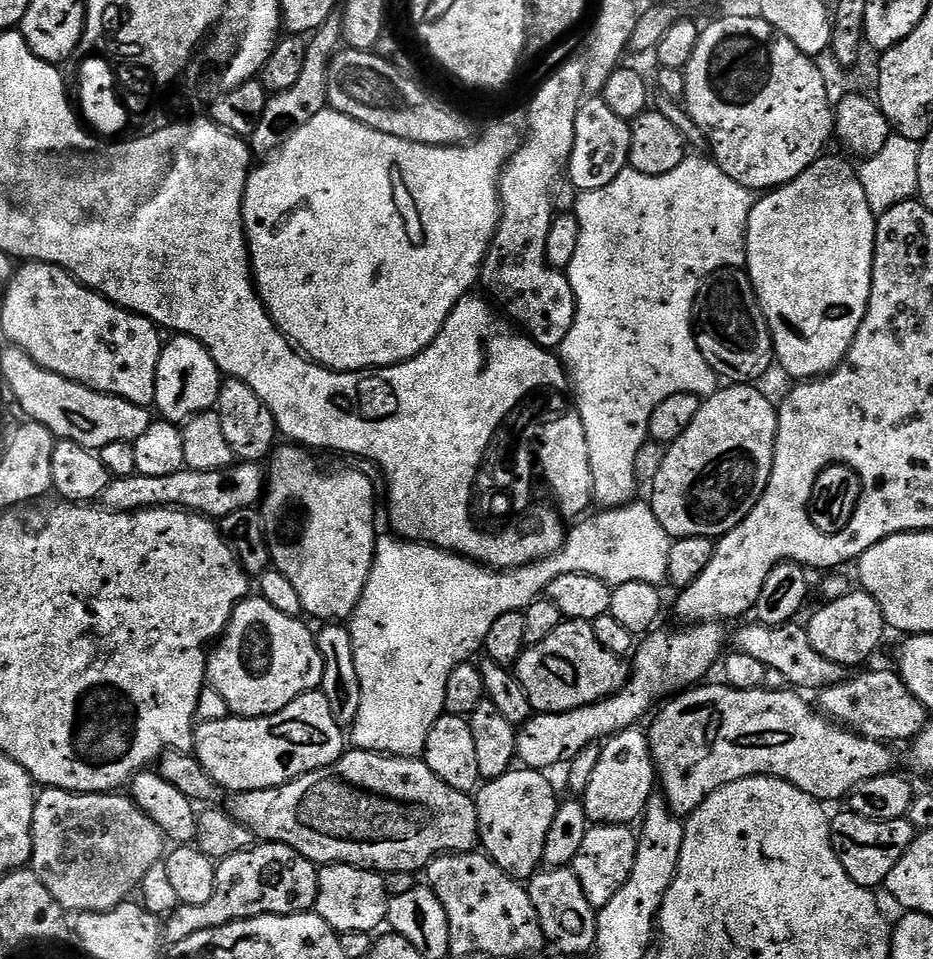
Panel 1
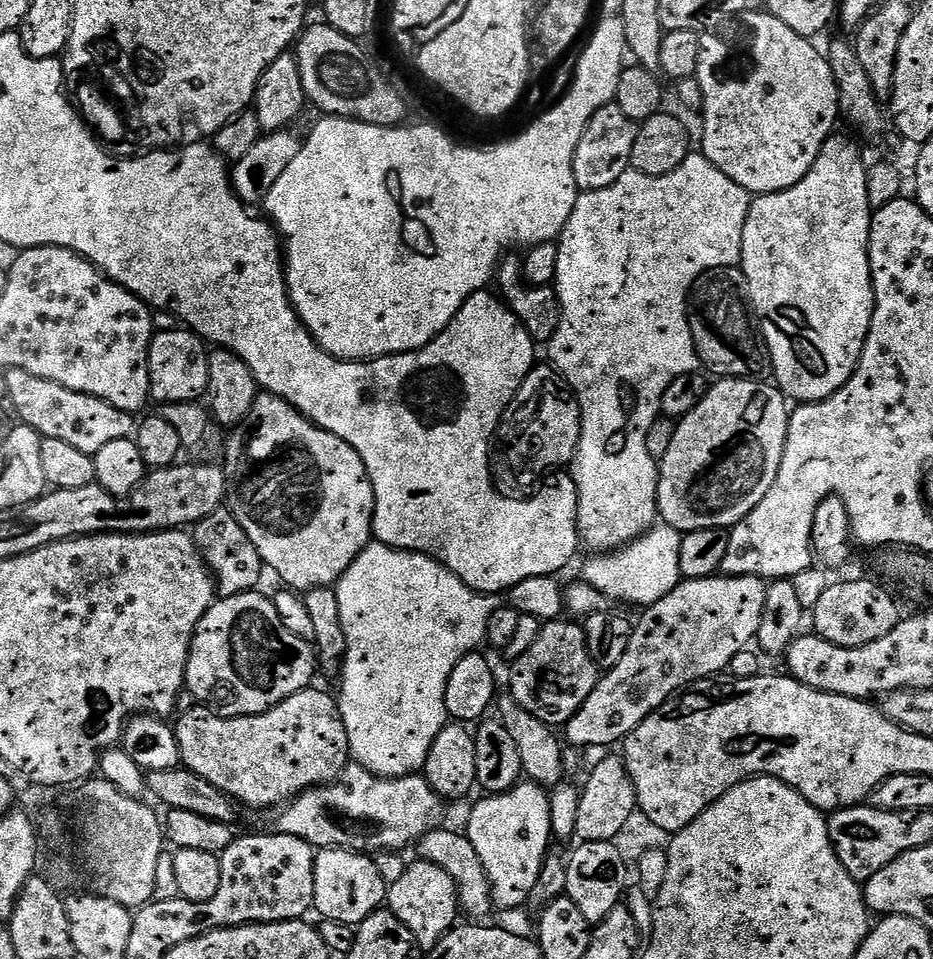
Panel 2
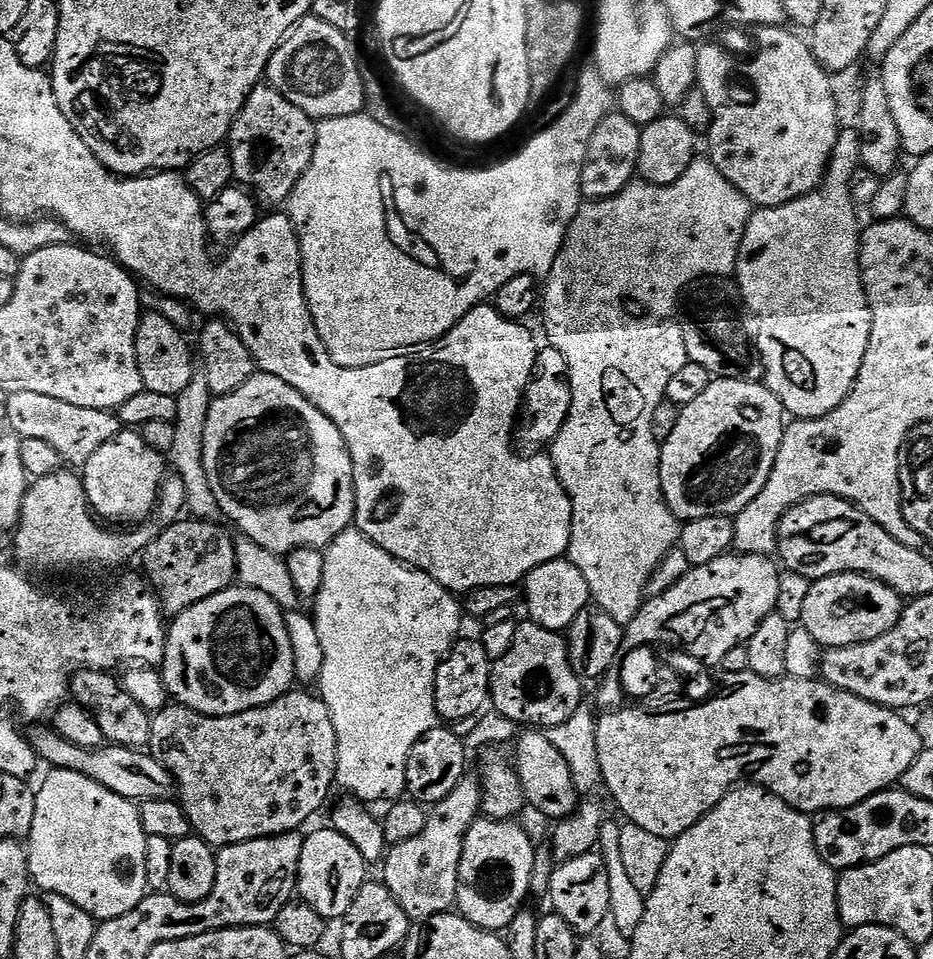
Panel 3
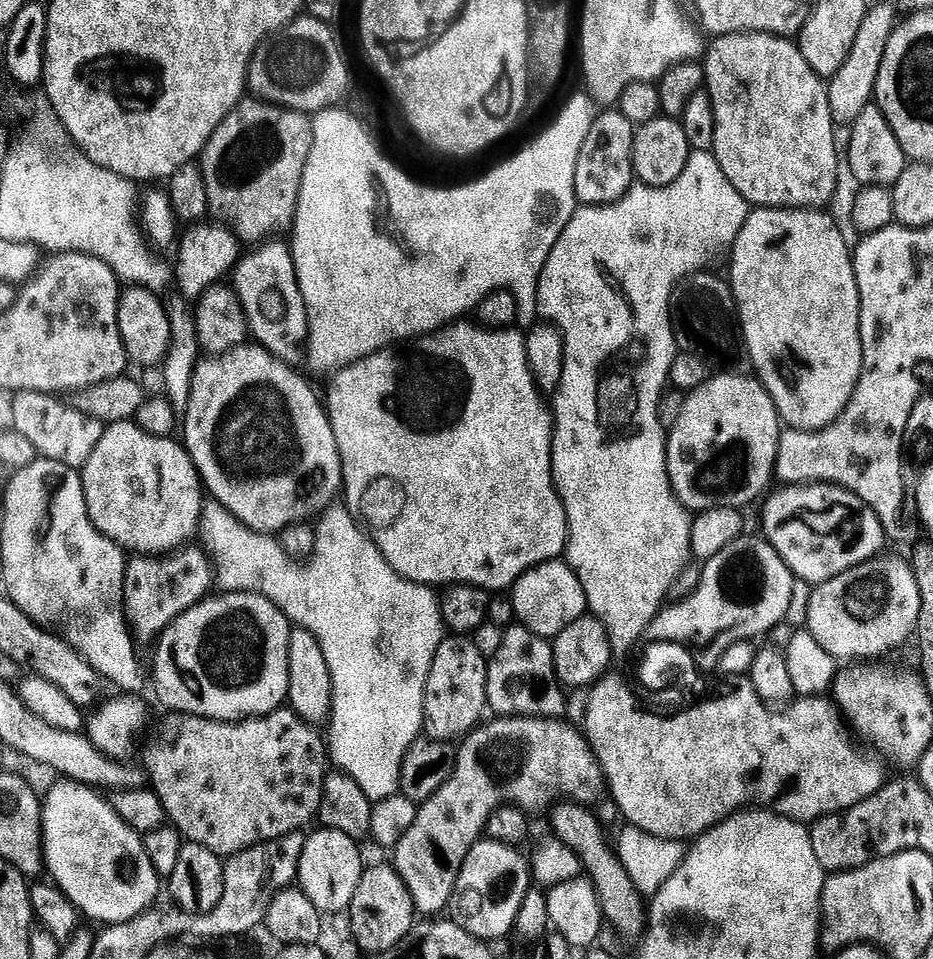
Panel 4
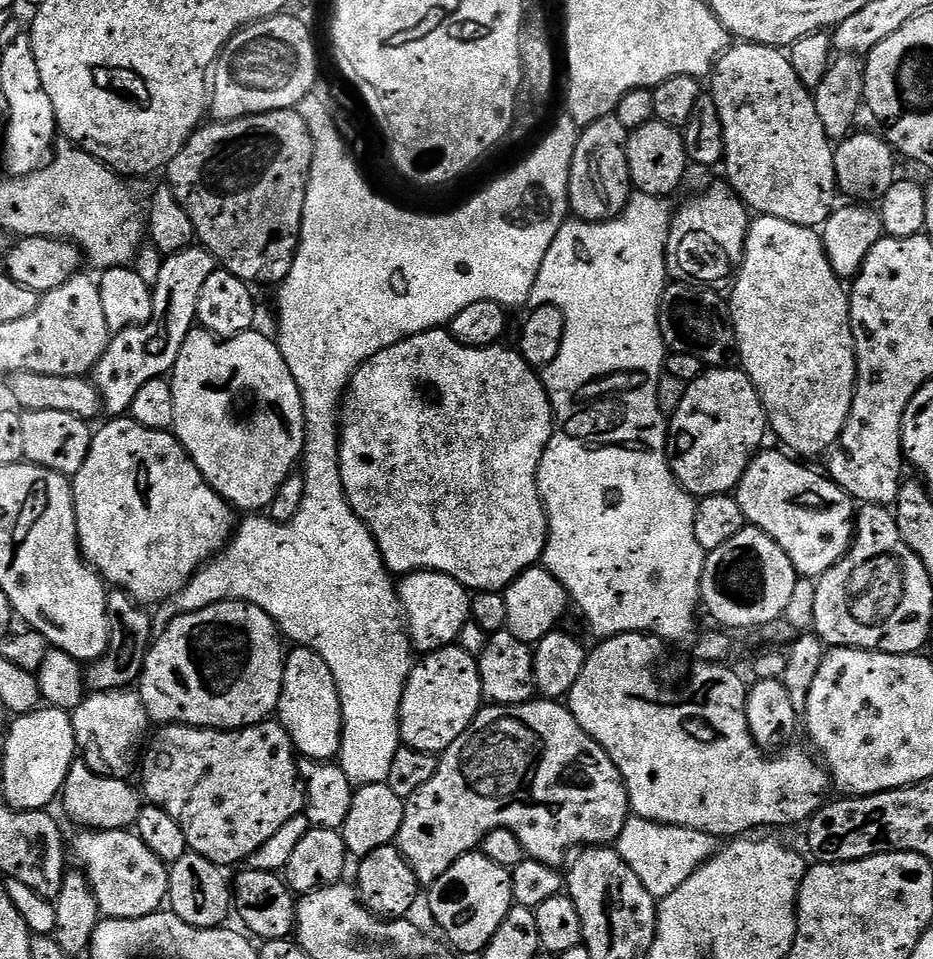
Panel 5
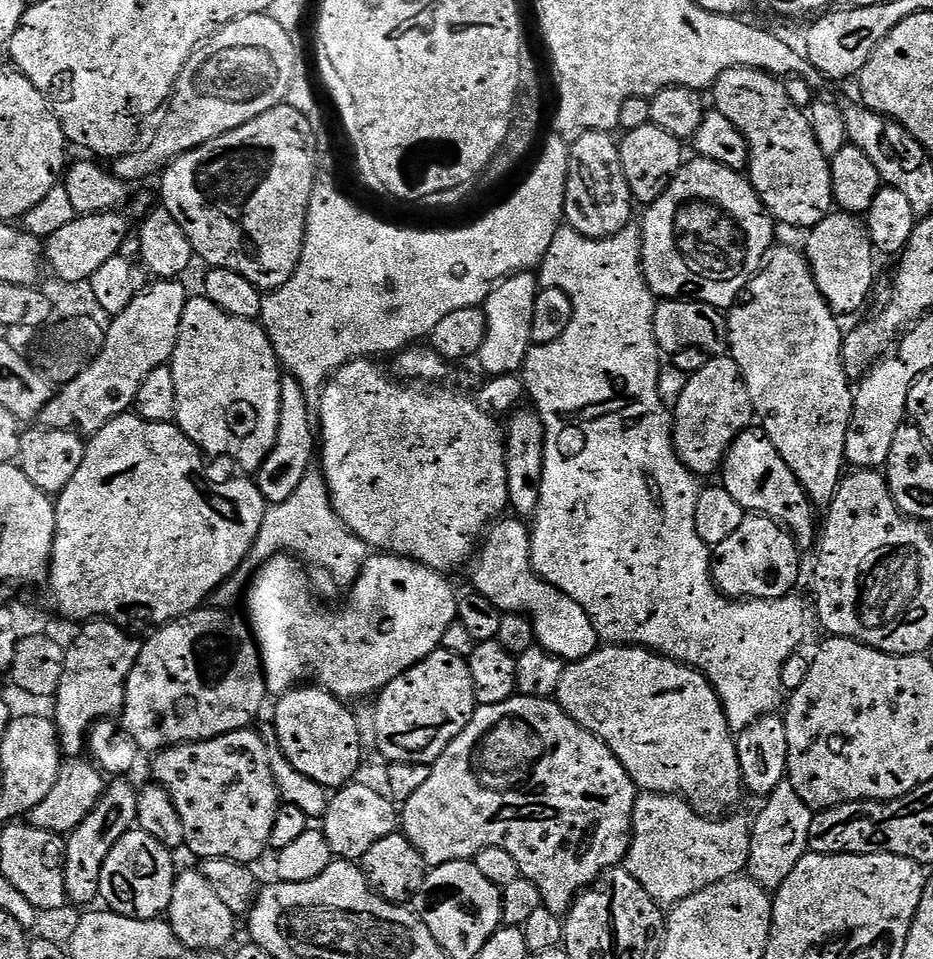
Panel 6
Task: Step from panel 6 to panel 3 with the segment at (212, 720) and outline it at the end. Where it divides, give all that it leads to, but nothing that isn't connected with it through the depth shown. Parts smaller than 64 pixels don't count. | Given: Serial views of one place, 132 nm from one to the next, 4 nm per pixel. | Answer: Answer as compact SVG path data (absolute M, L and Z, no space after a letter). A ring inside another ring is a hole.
M243 586L227 588L225 592L214 594L210 598L206 598L202 602L190 606L186 611L179 613L173 619L176 621L173 624L171 621L168 628L168 645L166 646L166 654L164 655L162 665L162 675L164 684L168 687L169 697L175 703L184 704L190 710L201 712L207 716L233 716L234 714L242 714L246 710L254 710L255 708L274 703L275 700L284 695L297 683L296 670L294 668L294 646L290 646L290 634L286 630L284 614L285 609L276 604L274 598L270 598L270 594L262 594L262 590L254 590L253 588L245 588Z

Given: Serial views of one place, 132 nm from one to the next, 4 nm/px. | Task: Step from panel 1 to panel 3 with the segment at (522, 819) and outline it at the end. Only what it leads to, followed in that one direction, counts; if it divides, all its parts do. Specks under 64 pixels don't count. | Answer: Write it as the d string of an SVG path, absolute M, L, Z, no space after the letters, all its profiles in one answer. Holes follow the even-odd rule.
M478 818L464 839L456 908L459 915L486 932L511 929L514 918L525 907L524 899L529 899L532 891L537 845L518 825L511 820Z

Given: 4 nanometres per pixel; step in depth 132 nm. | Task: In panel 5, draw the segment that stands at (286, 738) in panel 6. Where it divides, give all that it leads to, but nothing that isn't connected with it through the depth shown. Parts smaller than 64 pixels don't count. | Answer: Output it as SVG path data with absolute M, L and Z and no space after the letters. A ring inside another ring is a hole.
M296 646L287 653L278 723L284 727L286 734L290 734L292 745L303 759L332 762L339 757L344 729L340 695L334 674L330 674L330 666L326 666L326 662L308 648Z

